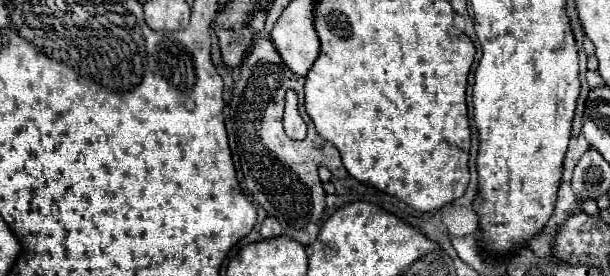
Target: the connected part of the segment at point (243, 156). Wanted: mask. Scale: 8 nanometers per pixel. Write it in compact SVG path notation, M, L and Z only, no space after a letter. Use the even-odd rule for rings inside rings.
M255 34L253 48L239 66L239 80L233 86L233 98L229 104L231 112L227 120L231 152L237 156L237 162L241 166L245 190L261 208L267 210L269 216L293 228L317 224L325 214L325 190L317 176L319 164L325 164L335 178L347 176L341 156L337 166L339 150L317 134L309 114L303 108L303 84L305 78L293 76L293 72L285 68L285 62L281 60L281 56L277 56L275 46ZM287 90L297 92L299 112L303 112L303 120L309 128L307 138L301 142L291 140L283 130L281 118Z

